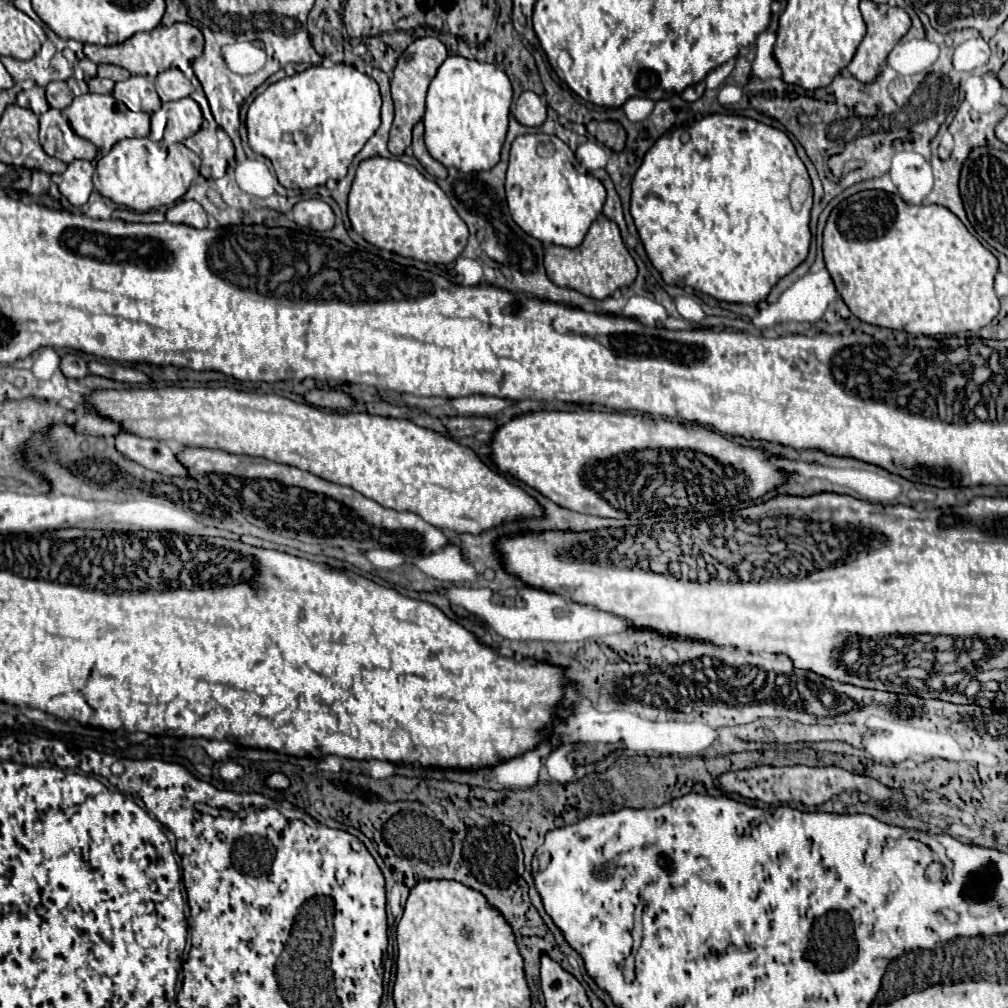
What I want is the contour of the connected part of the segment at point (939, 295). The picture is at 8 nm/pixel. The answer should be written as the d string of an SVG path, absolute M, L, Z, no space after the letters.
M871 190L871 192L859 192L849 198L845 198L839 206L833 208L825 232L823 232L823 254L825 254L825 264L827 270L835 282L837 292L841 294L843 302L849 306L849 310L863 322L881 326L881 328L891 328L891 330L905 330L907 334L923 334L923 336L941 336L941 334L959 334L959 332L969 332L969 330L981 330L991 324L991 320L999 314L999 298L995 294L993 282L995 274L999 272L997 258L983 248L983 244L969 234L969 230L963 226L963 222L949 212L943 206L911 206L905 204L897 194L887 194L883 190Z

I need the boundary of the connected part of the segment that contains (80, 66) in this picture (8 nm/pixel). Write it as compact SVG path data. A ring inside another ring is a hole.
M88 58L79 60L74 68L73 77L78 81L88 82L91 78L97 75L97 65L91 62Z

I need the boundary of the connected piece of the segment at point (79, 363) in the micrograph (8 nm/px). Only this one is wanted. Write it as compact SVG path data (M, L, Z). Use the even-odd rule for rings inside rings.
M65 354L61 358L61 372L65 374L65 378L71 378L71 380L81 380L81 378L89 376L87 362L75 354Z

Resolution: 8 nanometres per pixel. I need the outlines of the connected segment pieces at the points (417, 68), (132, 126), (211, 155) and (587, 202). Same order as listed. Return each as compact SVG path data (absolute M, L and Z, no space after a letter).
M419 38L415 40L397 60L393 78L391 78L391 94L395 102L395 122L391 126L391 136L389 136L389 152L399 158L405 148L411 144L411 130L413 126L423 118L425 114L425 94L429 88L429 82L437 74L437 68L443 64L447 58L447 48L441 40L437 38Z
M81 94L69 108L63 110L75 134L93 142L101 154L109 152L111 146L123 138L145 138L149 136L149 116L145 112L131 112L125 104L119 104L111 94Z
M219 127L215 130L201 128L183 143L199 154L200 174L205 178L223 177L227 170L227 158L233 158L235 155L231 139Z
M523 134L513 140L505 178L511 218L539 242L577 248L605 204L605 188L591 174L581 174L565 156L565 144L549 134Z

